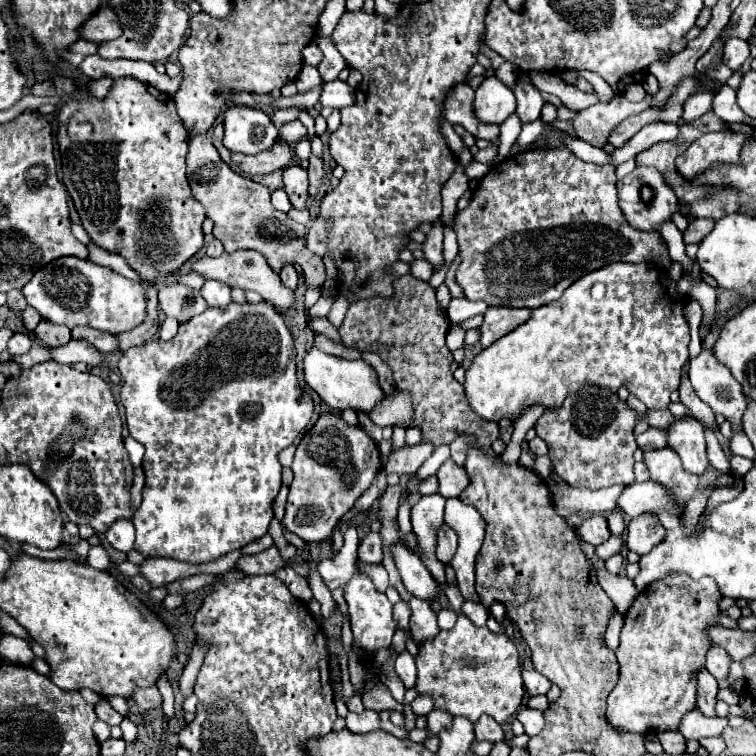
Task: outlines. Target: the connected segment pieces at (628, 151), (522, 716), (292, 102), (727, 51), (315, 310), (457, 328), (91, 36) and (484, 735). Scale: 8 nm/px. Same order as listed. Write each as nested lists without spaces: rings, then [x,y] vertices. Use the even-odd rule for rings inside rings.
[[[654,122],[654,124],[648,124],[644,126],[628,144],[624,144],[624,148],[616,148],[612,152],[612,160],[614,164],[622,164],[626,162],[628,158],[640,154],[642,150],[658,144],[658,142],[670,142],[670,140],[676,140],[678,138],[678,130],[680,126],[678,124],[668,124],[668,122]]]
[[[522,708],[522,710],[518,712],[516,718],[522,722],[522,726],[524,726],[524,734],[528,734],[528,736],[538,734],[538,732],[542,730],[542,726],[544,726],[544,716],[542,716],[542,712],[538,712],[538,710]]]
[[[316,86],[308,92],[302,92],[302,94],[296,94],[296,98],[276,98],[272,104],[270,104],[270,116],[276,112],[276,110],[282,110],[282,108],[298,108],[298,110],[312,110],[314,104],[318,102],[320,98],[320,92],[322,92],[322,86]]]
[[[732,38],[732,40],[728,40],[726,42],[726,46],[724,46],[724,56],[722,56],[722,60],[724,60],[724,64],[730,68],[730,70],[740,70],[740,66],[748,60],[748,56],[750,56],[750,46],[748,46],[748,42],[746,40],[736,40],[736,38]]]
[[[321,296],[320,299],[311,307],[309,310],[309,315],[312,317],[328,317],[331,310],[333,300]]]
[[[454,324],[449,329],[446,336],[446,346],[450,348],[450,352],[454,352],[456,348],[462,348],[464,346],[464,337],[466,330],[460,326],[460,324]]]
[[[100,8],[84,26],[82,26],[82,38],[90,42],[108,42],[122,36],[122,26],[118,22],[118,16],[112,8]]]
[[[484,714],[484,716],[478,718],[478,722],[474,722],[474,736],[476,736],[476,740],[502,742],[504,740],[504,730],[496,720],[492,720],[488,714]]]

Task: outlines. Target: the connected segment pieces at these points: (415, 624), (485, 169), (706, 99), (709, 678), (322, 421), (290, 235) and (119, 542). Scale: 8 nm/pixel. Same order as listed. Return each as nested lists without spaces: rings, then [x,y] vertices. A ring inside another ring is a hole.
[[[412,598],[408,604],[412,608],[412,616],[410,616],[410,634],[412,634],[412,640],[418,646],[422,646],[426,640],[434,638],[436,632],[440,632],[438,624],[436,624],[436,614],[430,610],[426,600]]]
[[[474,159],[465,168],[465,173],[470,179],[482,178],[489,172],[489,166],[475,161]]]
[[[700,88],[700,92],[692,94],[692,96],[686,100],[682,118],[684,118],[686,122],[692,122],[692,120],[700,118],[702,114],[706,114],[710,108],[712,108],[712,92]]]
[[[704,670],[704,672],[700,672],[700,680],[698,680],[698,684],[700,684],[700,692],[698,692],[698,710],[704,714],[704,716],[718,716],[716,714],[716,694],[718,694],[718,682],[716,682],[716,678],[708,672],[708,670]]]
[[[332,412],[322,414],[296,446],[292,464],[294,480],[290,484],[282,526],[306,542],[330,538],[336,522],[372,484],[380,468],[376,442],[360,426],[350,426]]]
[[[208,134],[204,136],[192,136],[188,142],[188,156],[186,156],[186,164],[188,164],[188,182],[192,188],[192,194],[198,202],[204,204],[206,208],[206,216],[214,220],[214,236],[224,244],[226,252],[234,252],[234,250],[258,250],[268,258],[268,264],[280,272],[280,268],[286,262],[298,264],[304,268],[304,286],[306,288],[318,288],[322,290],[324,282],[326,282],[326,268],[320,256],[308,252],[306,244],[304,244],[304,224],[296,224],[292,218],[288,218],[284,212],[278,212],[272,202],[270,202],[270,190],[254,180],[248,180],[236,172],[230,170],[230,166],[220,158],[218,150],[212,144],[212,138]]]
[[[118,520],[108,532],[106,532],[106,540],[120,552],[128,554],[130,550],[134,550],[134,526],[128,520]]]

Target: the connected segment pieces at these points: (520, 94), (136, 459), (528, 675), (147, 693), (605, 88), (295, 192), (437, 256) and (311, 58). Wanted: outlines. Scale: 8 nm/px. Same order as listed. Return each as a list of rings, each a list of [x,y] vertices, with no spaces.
[[[518,74],[516,82],[514,82],[514,94],[516,94],[516,100],[518,100],[516,114],[520,116],[520,120],[524,124],[532,122],[532,120],[538,120],[540,110],[544,106],[544,98],[542,98],[540,90],[534,88],[534,84],[528,82],[522,74]]]
[[[130,436],[124,440],[124,446],[126,446],[128,454],[130,454],[132,464],[138,468],[138,466],[140,466],[140,462],[142,462],[142,456],[144,456],[144,446],[142,446],[140,442],[136,442],[134,438],[130,438]]]
[[[522,672],[522,678],[524,678],[524,688],[530,696],[546,694],[550,690],[550,680],[538,672]]]
[[[152,686],[152,688],[136,688],[132,700],[142,710],[152,710],[152,708],[160,708],[162,706],[162,696],[160,696],[160,692],[158,692],[156,686]]]
[[[588,72],[586,80],[598,90],[598,96],[602,98],[602,102],[608,102],[608,98],[612,96],[612,88],[610,88],[610,84],[608,84],[604,78],[600,78],[598,74],[594,74],[594,72]]]
[[[288,166],[284,170],[284,192],[294,208],[304,210],[308,200],[308,172],[300,166]]]
[[[436,220],[434,228],[428,232],[428,240],[422,244],[422,252],[426,260],[432,264],[434,270],[440,270],[444,266],[444,256],[442,256],[442,222]]]
[[[316,42],[308,44],[308,48],[304,48],[302,56],[304,56],[304,64],[310,64],[310,66],[318,66],[318,64],[322,62],[322,58],[324,58],[324,54],[322,54],[322,50],[318,48]]]

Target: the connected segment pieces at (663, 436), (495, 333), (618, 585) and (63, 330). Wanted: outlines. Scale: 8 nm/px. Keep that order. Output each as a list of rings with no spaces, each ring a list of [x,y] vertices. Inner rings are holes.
[[[648,428],[644,434],[636,436],[636,442],[644,452],[646,450],[656,450],[656,448],[664,448],[668,444],[668,434],[666,434],[666,430]]]
[[[488,308],[484,312],[484,322],[478,328],[480,330],[480,344],[482,348],[488,348],[492,342],[508,334],[510,330],[524,324],[530,316],[528,308]]]
[[[578,537],[582,548],[584,548],[584,554],[588,556],[588,560],[592,560],[592,566],[596,566],[596,572],[598,572],[598,580],[600,580],[600,586],[606,590],[606,594],[612,598],[616,610],[620,614],[626,612],[626,608],[632,606],[632,600],[634,596],[638,596],[632,580],[628,578],[620,578],[620,576],[614,576],[614,574],[608,574],[606,572],[606,566],[604,566],[604,560],[600,560],[594,552],[594,546],[592,544],[586,544]]]
[[[40,320],[40,324],[34,330],[34,336],[48,348],[58,348],[58,346],[64,346],[72,340],[68,326],[58,326],[48,320]]]

